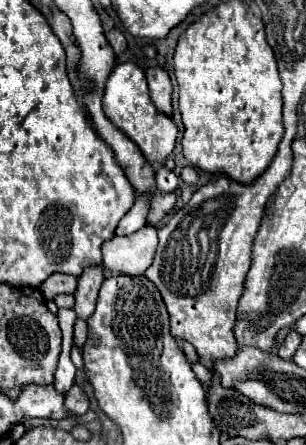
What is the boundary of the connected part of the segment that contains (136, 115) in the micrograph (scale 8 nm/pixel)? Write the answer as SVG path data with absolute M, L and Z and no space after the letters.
M124 62L124 64L114 66L114 70L110 72L110 76L106 80L102 106L104 106L106 118L140 148L140 152L144 154L144 158L148 162L152 162L152 164L164 162L166 156L174 150L178 128L174 126L172 118L168 118L166 114L160 114L156 110L156 106L152 104L150 94L148 94L146 74L136 64Z

